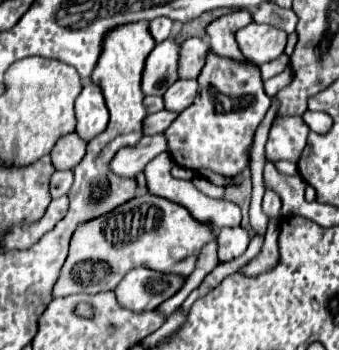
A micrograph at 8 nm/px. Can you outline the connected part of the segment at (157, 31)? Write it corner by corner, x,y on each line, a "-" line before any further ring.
159,17
159,19
153,19
149,23
149,29
151,29
151,35
157,43
165,41
171,37
171,27
173,27
173,21
169,21
167,17

